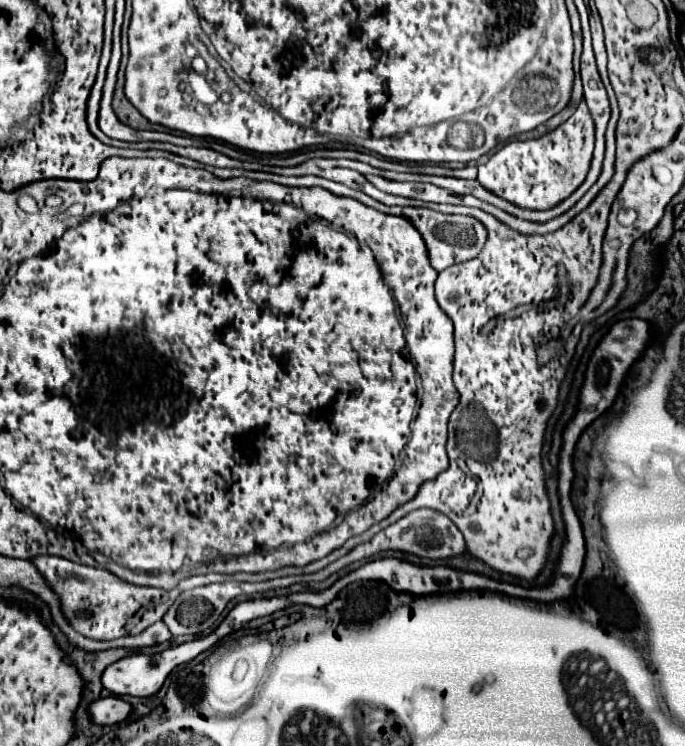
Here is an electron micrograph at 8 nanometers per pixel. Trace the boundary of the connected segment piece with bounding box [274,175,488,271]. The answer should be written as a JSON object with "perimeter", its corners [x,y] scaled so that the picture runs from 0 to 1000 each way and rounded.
{"perimeter":[[[400,235],[400,245],[409,245],[409,248],[420,248],[420,251],[473,251],[479,253],[482,259],[488,261],[502,261],[502,264],[514,264],[514,267],[523,267],[526,272],[555,283],[555,286],[564,286],[564,288],[584,288],[590,294],[596,294],[619,318],[622,328],[625,328],[625,339],[628,339],[628,353],[636,363],[645,363],[657,355],[666,355],[666,353],[677,353],[677,350],[686,350],[692,345],[698,345],[698,339],[704,336],[704,331],[709,328],[709,304],[692,294],[692,291],[677,291],[677,288],[648,288],[648,286],[639,286],[639,283],[628,283],[628,280],[610,280],[610,277],[564,277],[552,269],[546,269],[543,264],[531,261],[528,256],[517,256],[517,253],[502,253],[502,248],[496,245],[488,245],[488,243],[479,243],[479,240],[470,240],[470,237],[458,237],[458,235],[447,235],[447,237],[409,237],[409,235]]]}

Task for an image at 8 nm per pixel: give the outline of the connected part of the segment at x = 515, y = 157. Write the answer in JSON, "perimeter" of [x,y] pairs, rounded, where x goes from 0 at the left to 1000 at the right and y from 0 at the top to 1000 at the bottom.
{"perimeter":[[[850,135],[841,151],[815,173],[774,189],[747,189],[724,202],[709,221],[698,224],[698,243],[759,277],[803,280],[835,261],[855,240],[867,200],[867,165]]]}

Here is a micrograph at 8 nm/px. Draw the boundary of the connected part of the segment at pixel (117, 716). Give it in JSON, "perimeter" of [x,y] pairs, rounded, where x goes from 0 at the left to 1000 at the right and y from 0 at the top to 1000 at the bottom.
{"perimeter":[[[172,934],[143,937],[131,945],[134,966],[143,972],[169,972],[169,969],[181,966],[190,956],[193,956],[193,945]]]}

